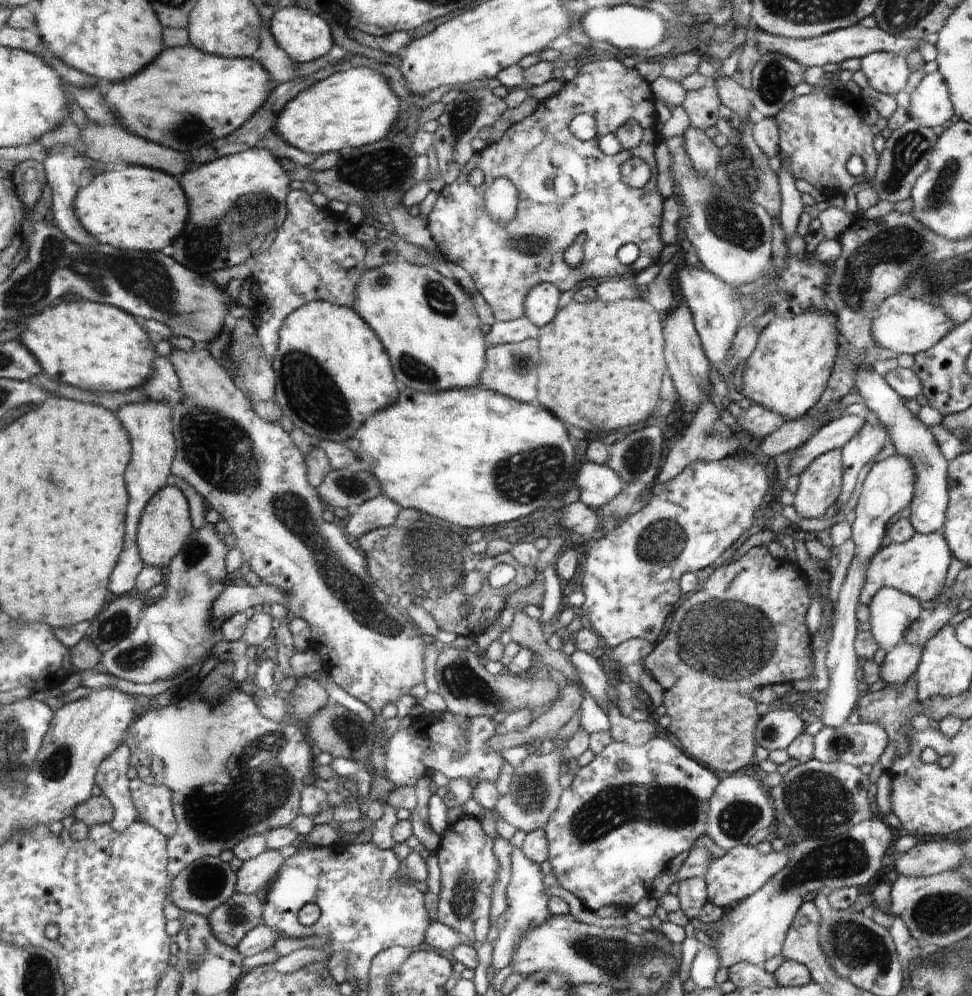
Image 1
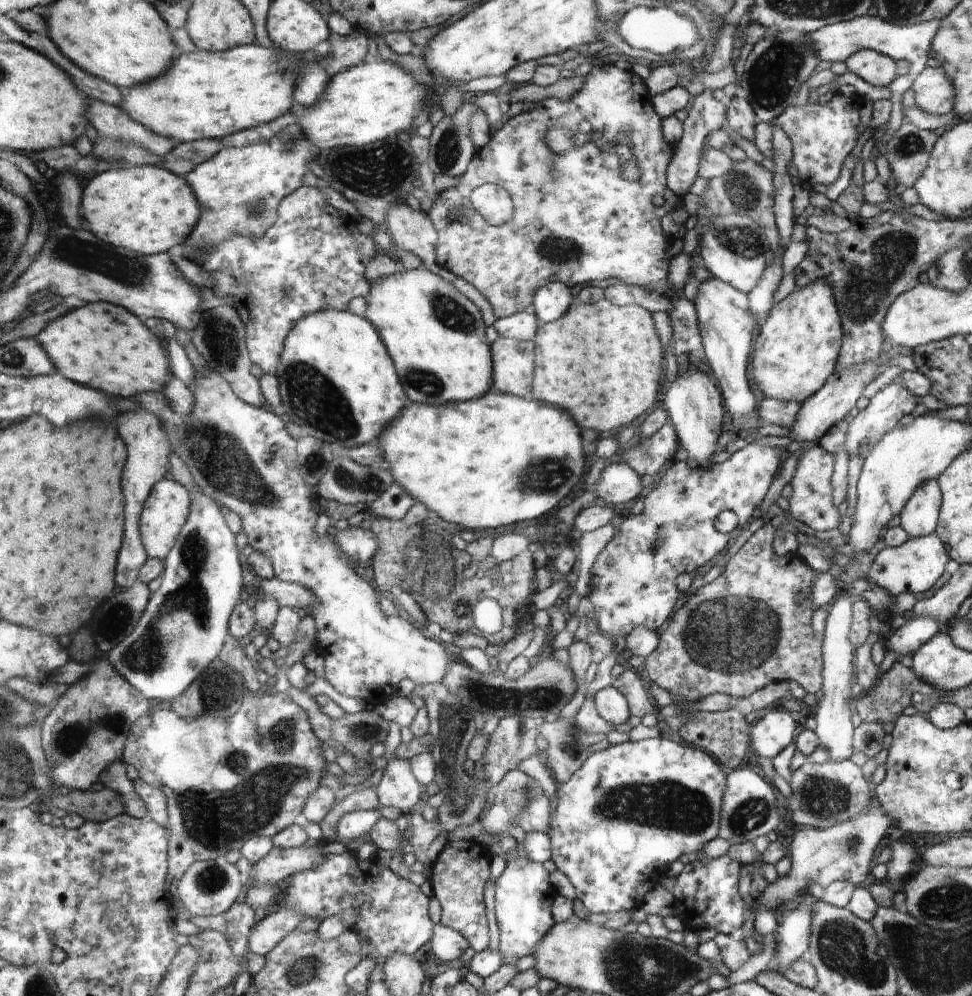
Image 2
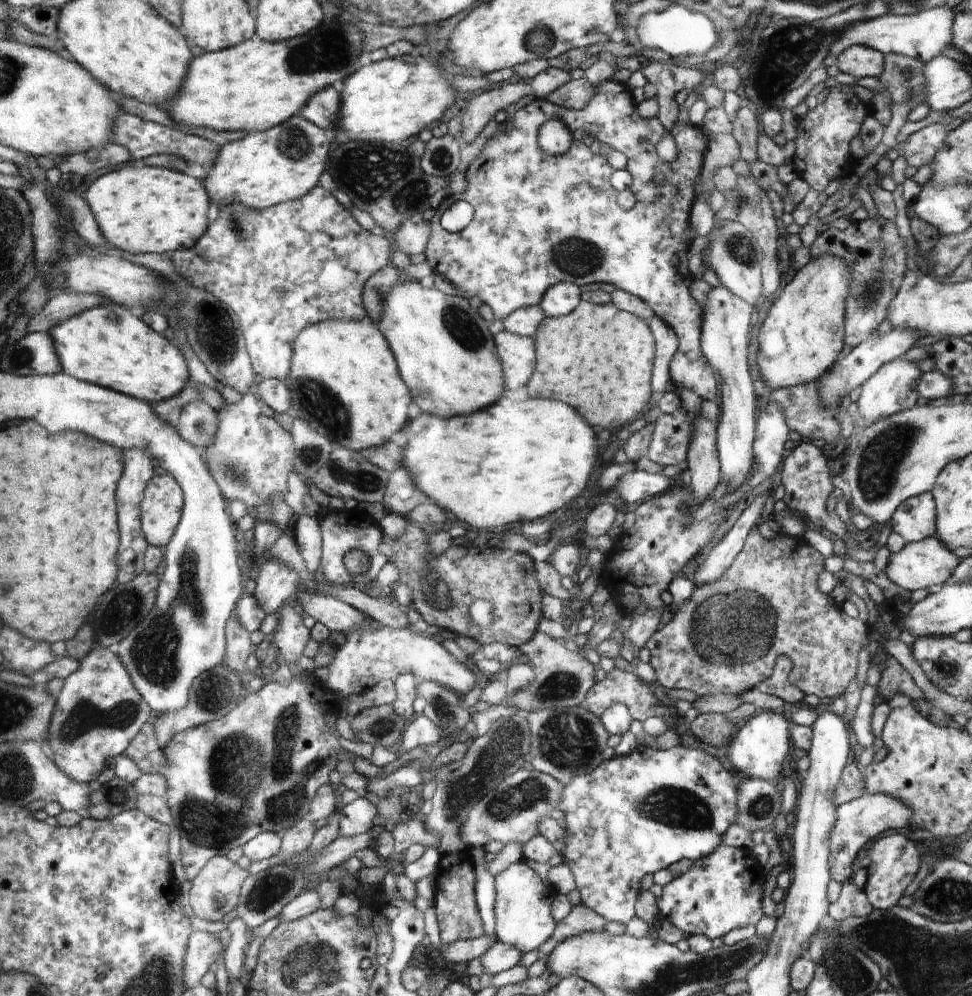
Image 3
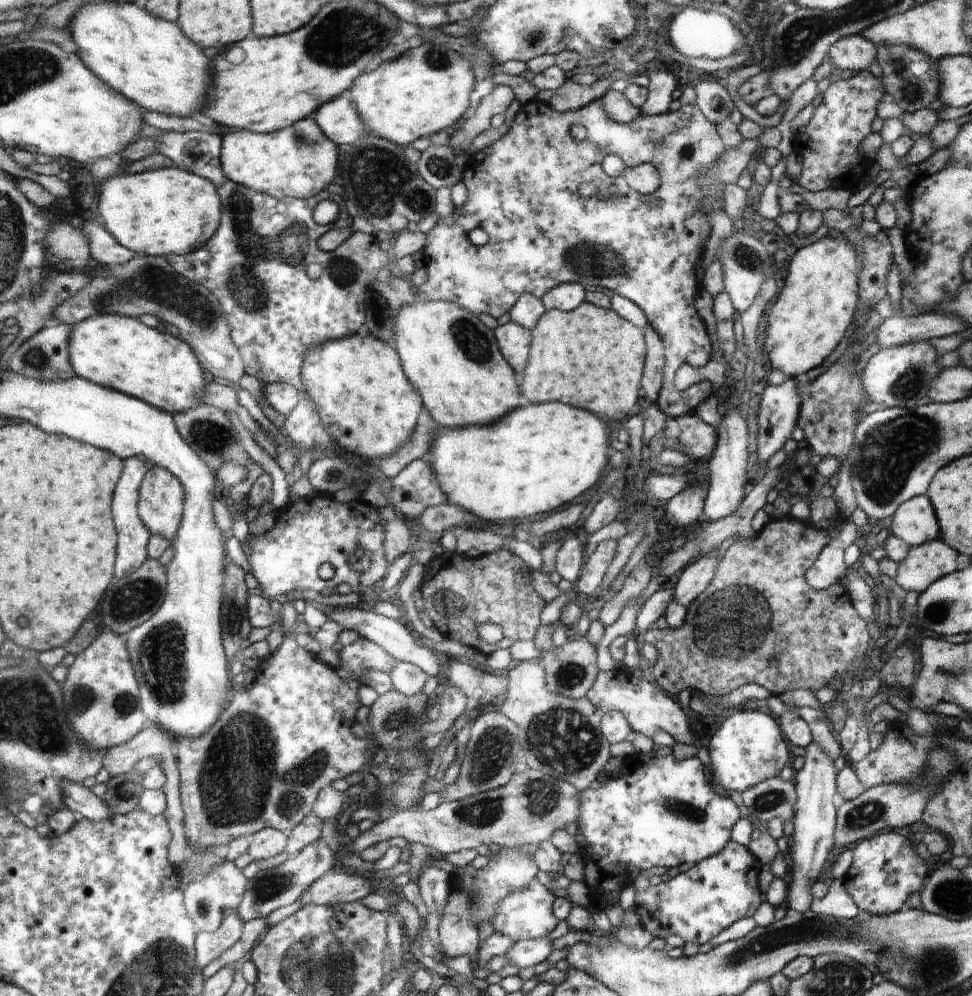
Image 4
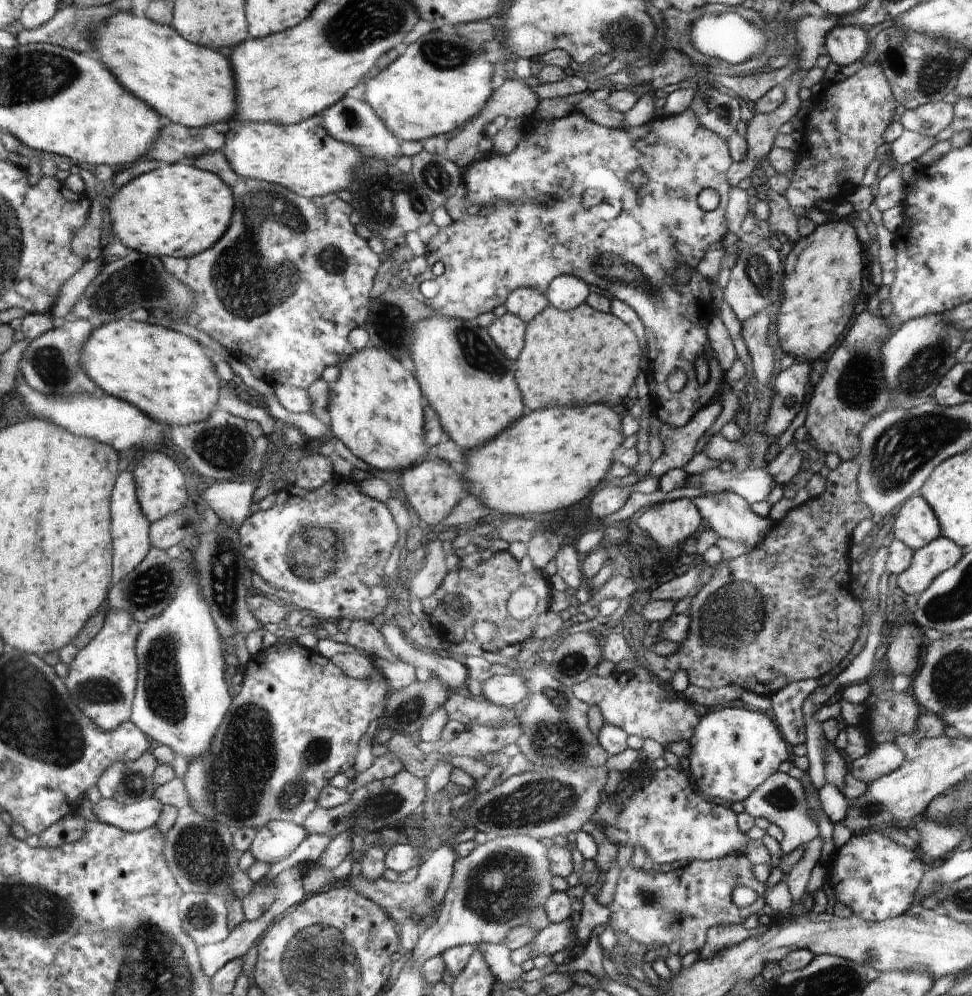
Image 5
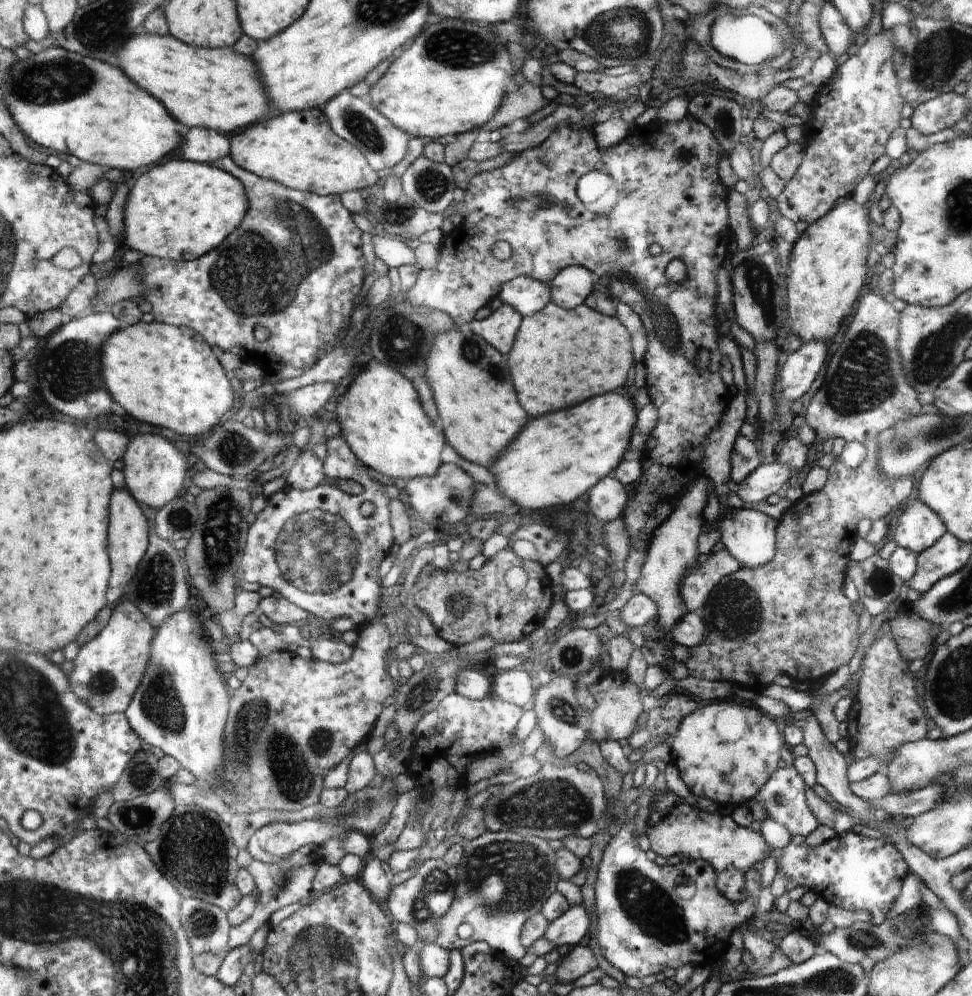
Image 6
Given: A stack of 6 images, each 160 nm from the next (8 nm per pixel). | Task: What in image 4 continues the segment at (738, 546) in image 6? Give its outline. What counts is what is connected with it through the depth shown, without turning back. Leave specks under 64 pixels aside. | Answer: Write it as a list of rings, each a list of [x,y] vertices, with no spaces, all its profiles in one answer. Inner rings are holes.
[[[737,407],[723,416],[723,420],[716,425],[717,445],[707,460],[709,470],[709,489],[705,498],[705,505],[701,520],[709,522],[726,518],[732,514],[742,502],[746,479],[746,464],[748,460],[748,433],[750,421],[745,421]]]

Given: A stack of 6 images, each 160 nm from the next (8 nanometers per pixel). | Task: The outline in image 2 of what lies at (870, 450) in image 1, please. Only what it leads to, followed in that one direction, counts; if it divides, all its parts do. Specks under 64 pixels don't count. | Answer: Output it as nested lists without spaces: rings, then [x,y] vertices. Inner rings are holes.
[[[895,380],[890,384],[883,386],[872,398],[866,408],[860,411],[852,422],[848,424],[846,434],[846,442],[844,447],[850,457],[859,456],[866,459],[870,454],[870,448],[890,430],[894,430],[898,422],[906,415],[910,415],[915,408],[919,406],[919,399],[910,394],[910,390],[906,390],[900,381]]]

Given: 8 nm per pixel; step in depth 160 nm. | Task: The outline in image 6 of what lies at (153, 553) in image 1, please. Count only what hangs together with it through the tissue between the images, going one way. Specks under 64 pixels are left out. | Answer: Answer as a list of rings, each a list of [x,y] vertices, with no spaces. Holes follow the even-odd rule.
[[[154,432],[130,436],[130,442],[122,460],[126,488],[138,502],[142,502],[143,507],[153,510],[162,509],[164,504],[168,505],[170,500],[176,499],[178,492],[184,486],[186,466],[184,466],[182,454],[168,440],[164,440],[164,437]]]

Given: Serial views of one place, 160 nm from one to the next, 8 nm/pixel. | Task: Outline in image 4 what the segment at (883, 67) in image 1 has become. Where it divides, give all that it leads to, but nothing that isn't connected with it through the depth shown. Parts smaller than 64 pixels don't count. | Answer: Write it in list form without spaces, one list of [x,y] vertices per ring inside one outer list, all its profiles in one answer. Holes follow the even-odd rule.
[[[848,35],[842,37],[840,40],[834,41],[829,48],[830,60],[836,67],[842,68],[842,70],[853,70],[854,72],[868,71],[868,68],[872,62],[876,61],[877,46],[866,40],[860,35]]]

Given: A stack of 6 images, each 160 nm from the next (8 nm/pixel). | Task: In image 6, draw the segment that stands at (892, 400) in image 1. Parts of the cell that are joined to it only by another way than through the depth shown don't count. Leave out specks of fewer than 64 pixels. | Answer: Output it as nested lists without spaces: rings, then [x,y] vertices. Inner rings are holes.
[[[916,499],[915,501],[909,501],[908,508],[902,512],[898,525],[891,534],[891,540],[895,541],[898,547],[906,548],[918,555],[924,550],[930,549],[930,546],[936,544],[946,532],[944,522],[938,517],[938,514],[927,508],[924,502]]]

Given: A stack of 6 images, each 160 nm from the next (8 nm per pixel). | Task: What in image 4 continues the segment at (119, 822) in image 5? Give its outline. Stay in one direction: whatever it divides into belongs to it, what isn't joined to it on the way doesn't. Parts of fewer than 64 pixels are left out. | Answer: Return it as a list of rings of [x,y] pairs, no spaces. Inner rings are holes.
[[[66,781],[62,788],[62,794],[64,794],[62,806],[68,807],[79,818],[99,821],[110,816],[109,808],[104,800],[84,787],[82,783]]]

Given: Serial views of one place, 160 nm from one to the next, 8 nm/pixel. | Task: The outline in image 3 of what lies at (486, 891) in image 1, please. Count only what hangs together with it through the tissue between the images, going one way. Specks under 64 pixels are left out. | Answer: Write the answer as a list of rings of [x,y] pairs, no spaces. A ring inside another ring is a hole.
[[[453,852],[440,857],[433,874],[433,905],[440,928],[440,942],[480,938],[485,934],[475,899],[475,874],[467,852]]]

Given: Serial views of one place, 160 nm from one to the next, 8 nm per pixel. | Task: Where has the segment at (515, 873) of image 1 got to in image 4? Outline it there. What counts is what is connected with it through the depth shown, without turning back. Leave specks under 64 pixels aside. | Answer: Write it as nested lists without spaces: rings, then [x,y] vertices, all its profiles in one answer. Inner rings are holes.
[[[534,877],[524,888],[513,890],[502,899],[491,924],[496,932],[510,937],[514,943],[522,939],[543,939],[560,922],[553,913],[554,899],[552,892]]]

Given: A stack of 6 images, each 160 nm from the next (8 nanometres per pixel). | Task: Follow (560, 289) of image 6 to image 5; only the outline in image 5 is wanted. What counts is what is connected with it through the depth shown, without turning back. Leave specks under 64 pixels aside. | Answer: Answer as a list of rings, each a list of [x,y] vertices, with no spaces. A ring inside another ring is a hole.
[[[562,275],[549,285],[544,295],[550,306],[571,311],[588,300],[588,290],[586,281],[576,275]]]

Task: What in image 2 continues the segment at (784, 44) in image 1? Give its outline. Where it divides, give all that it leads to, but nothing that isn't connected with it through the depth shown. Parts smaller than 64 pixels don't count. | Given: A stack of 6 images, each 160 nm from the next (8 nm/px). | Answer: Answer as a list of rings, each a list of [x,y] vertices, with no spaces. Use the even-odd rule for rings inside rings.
[[[864,14],[864,16],[858,16],[853,20],[822,26],[814,33],[806,35],[806,40],[808,40],[808,44],[812,40],[812,48],[814,48],[819,61],[830,61],[832,63],[837,61],[845,62],[854,52],[871,49],[892,58],[894,61],[906,60],[906,62],[910,63],[910,72],[907,76],[899,76],[888,84],[890,102],[892,102],[890,119],[886,124],[884,136],[876,143],[887,144],[888,140],[894,135],[894,132],[902,126],[906,119],[902,110],[903,95],[912,87],[912,82],[914,82],[916,76],[927,66],[927,60],[930,58],[929,52],[932,50],[932,42],[938,33],[939,27],[938,20],[930,20],[911,26],[897,26],[892,24],[892,22],[882,20],[880,16]]]

